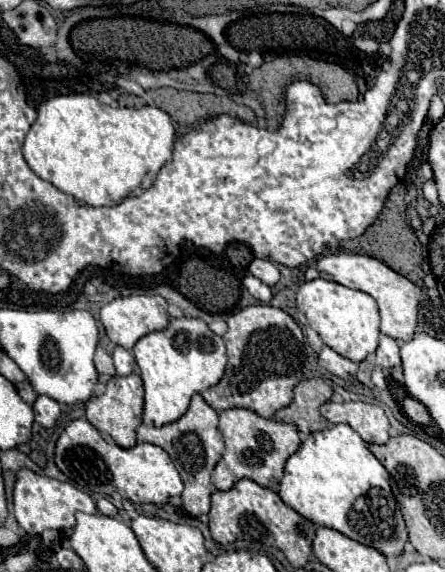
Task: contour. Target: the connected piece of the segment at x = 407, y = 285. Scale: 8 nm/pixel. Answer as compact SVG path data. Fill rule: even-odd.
M352 253L326 255L318 259L316 269L334 283L372 295L380 307L380 317L382 317L380 331L384 335L396 341L410 341L410 337L414 337L416 327L418 327L418 303L422 297L422 289L418 285L414 285L406 277L398 275L396 271L392 271L390 267L386 267L384 263L368 255L352 255Z

